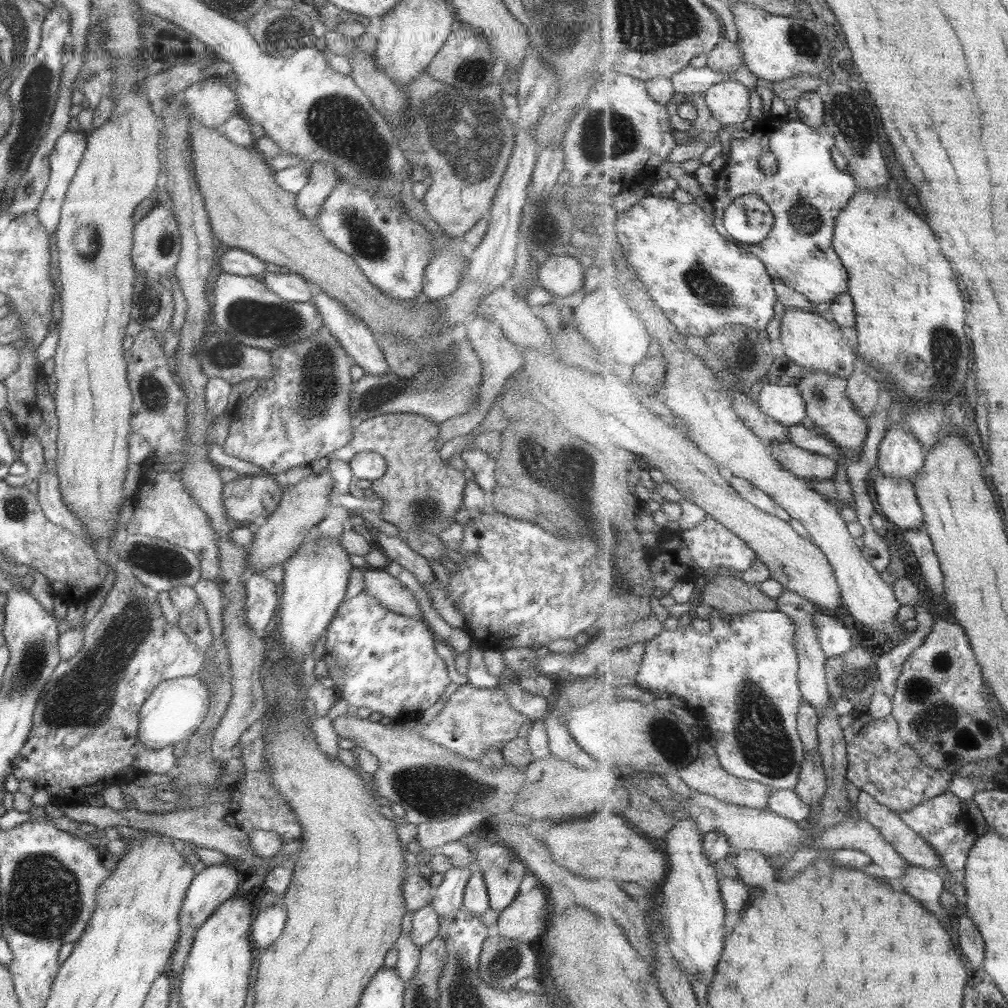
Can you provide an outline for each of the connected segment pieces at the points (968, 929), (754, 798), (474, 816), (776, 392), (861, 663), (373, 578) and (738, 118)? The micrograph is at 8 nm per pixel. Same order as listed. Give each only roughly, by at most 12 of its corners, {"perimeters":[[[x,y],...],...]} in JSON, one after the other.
{"perimeters":[[[963,914],[958,941],[973,971],[980,974],[986,942],[975,921]],[[704,738],[699,758],[677,775],[727,804],[768,810],[774,790],[733,776]],[[470,810],[417,824],[416,840],[429,858],[441,845],[467,836],[485,819]],[[765,383],[760,409],[791,428],[808,422],[798,385]],[[865,648],[829,658],[833,698],[868,713],[882,680]],[[383,569],[363,570],[362,591],[385,610],[425,623],[411,592]],[[729,79],[704,92],[723,125],[750,119],[750,89]]]}

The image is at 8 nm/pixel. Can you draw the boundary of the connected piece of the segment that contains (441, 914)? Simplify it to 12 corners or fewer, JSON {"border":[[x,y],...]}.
{"border":[[451,867],[433,889],[437,920],[451,918],[462,904],[469,876],[478,868]]}

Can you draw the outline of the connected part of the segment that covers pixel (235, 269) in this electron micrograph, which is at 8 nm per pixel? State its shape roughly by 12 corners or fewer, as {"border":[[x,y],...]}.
{"border":[[229,248],[219,257],[221,272],[259,278],[265,263]]}

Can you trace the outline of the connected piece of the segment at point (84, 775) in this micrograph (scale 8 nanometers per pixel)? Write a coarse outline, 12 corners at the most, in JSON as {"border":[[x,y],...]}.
{"border":[[115,570],[11,760],[56,804],[176,772],[138,713],[202,655]]}

